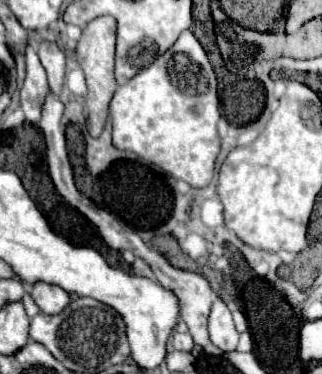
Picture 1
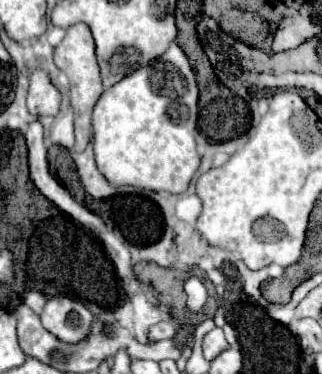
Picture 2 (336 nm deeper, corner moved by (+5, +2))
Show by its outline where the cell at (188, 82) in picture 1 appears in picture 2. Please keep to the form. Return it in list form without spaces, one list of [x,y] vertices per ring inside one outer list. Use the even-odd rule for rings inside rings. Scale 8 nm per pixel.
[[[172,43],[166,53],[150,61],[146,67],[126,75],[120,83],[106,89],[98,99],[92,115],[94,127],[94,155],[96,165],[112,185],[136,185],[150,191],[184,193],[200,167],[196,151],[198,133],[198,85],[188,57],[178,43]]]

